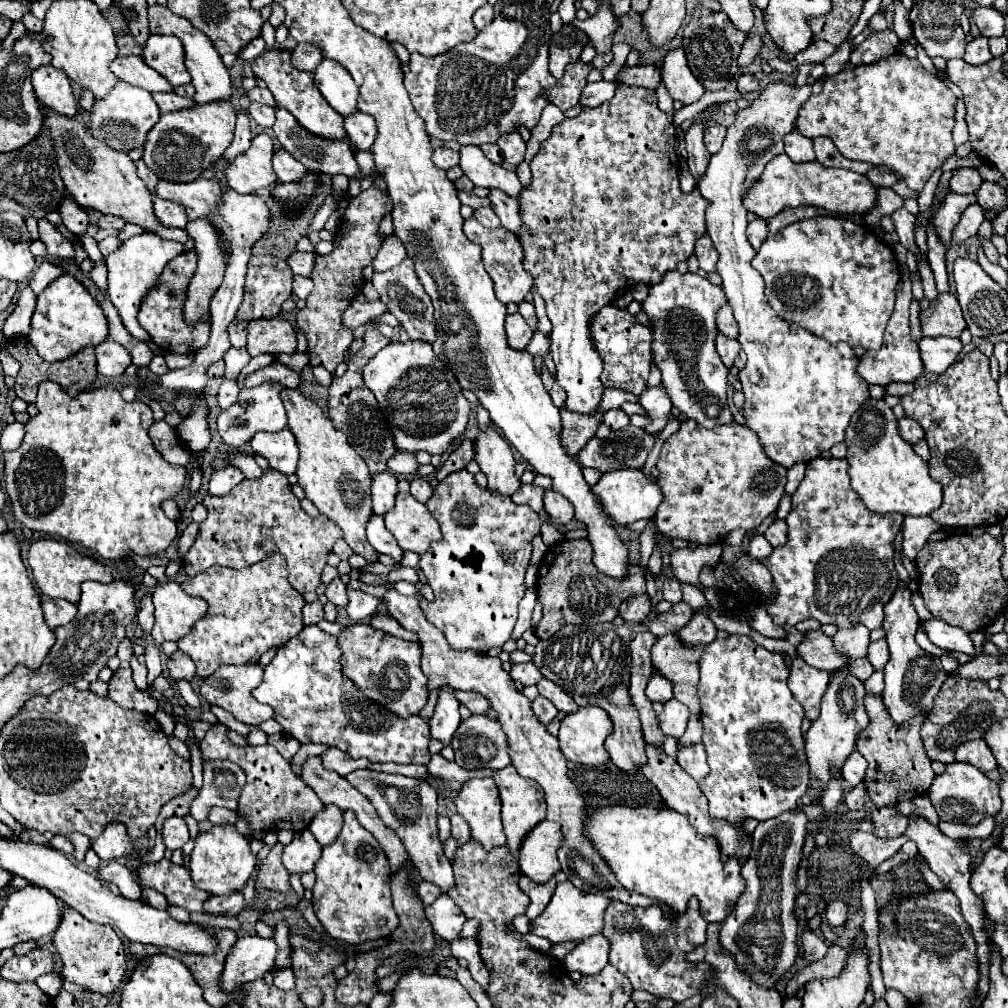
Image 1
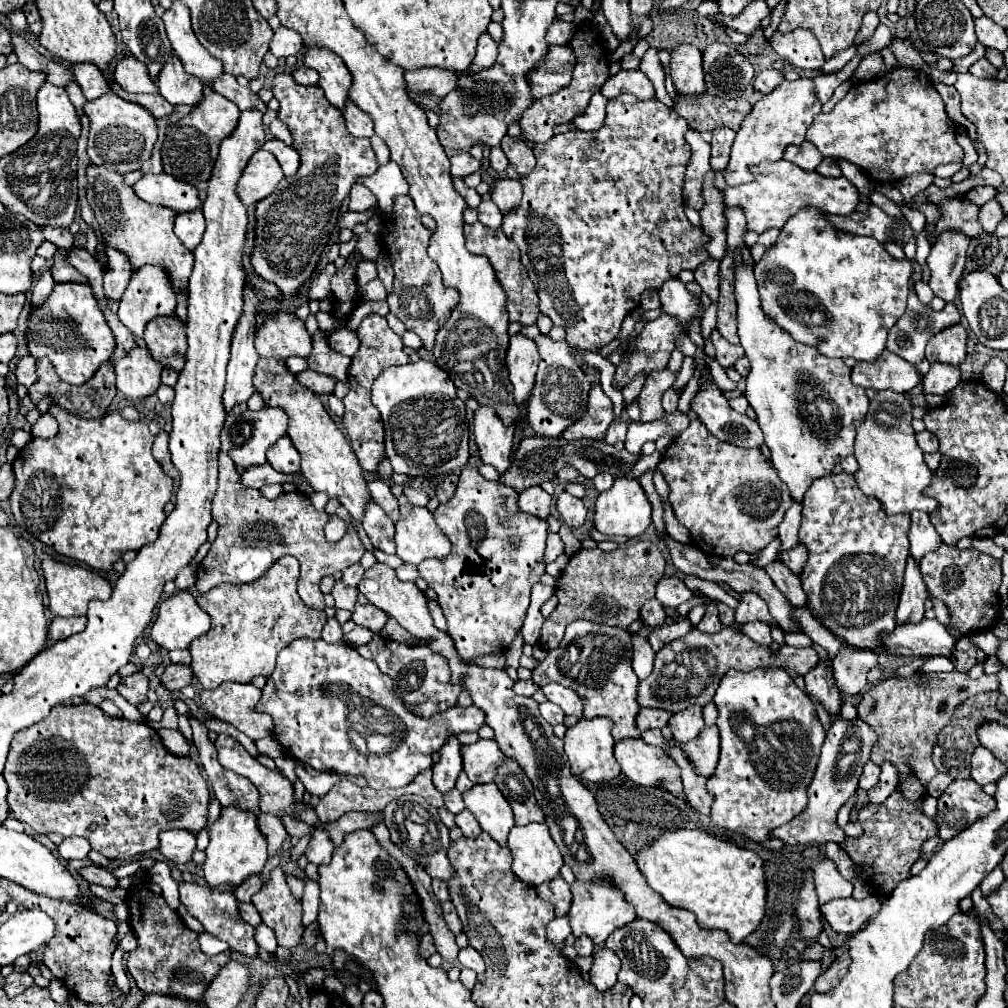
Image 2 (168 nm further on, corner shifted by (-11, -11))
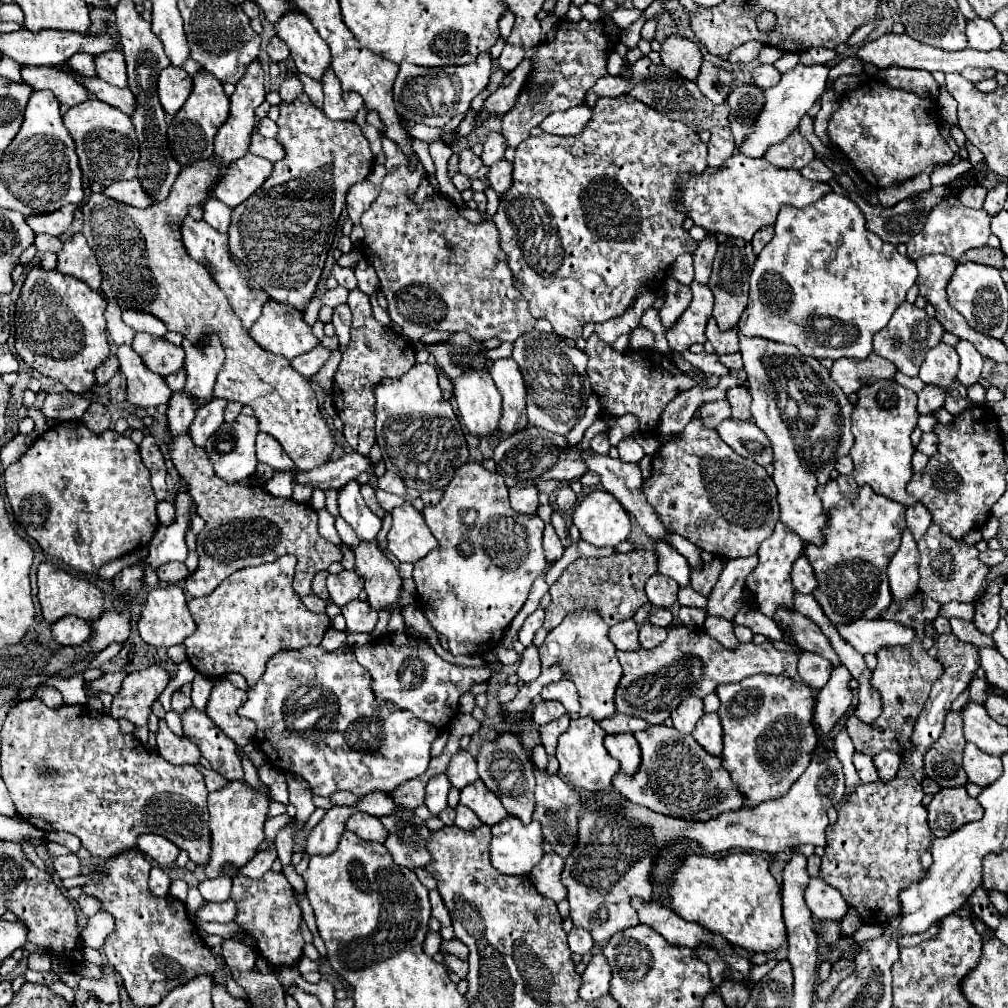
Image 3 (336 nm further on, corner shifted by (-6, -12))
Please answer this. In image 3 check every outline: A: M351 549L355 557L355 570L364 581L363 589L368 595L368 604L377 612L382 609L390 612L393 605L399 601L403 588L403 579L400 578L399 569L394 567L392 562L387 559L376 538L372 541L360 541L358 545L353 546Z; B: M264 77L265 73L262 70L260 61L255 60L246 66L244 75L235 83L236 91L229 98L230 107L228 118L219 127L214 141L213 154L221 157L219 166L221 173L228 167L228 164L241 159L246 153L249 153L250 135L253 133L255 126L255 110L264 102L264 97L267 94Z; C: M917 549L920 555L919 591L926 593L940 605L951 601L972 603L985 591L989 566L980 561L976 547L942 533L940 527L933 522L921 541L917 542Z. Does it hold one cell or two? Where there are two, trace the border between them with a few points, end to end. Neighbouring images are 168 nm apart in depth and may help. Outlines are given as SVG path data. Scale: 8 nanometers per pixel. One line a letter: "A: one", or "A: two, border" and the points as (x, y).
A: one
B: one
C: one

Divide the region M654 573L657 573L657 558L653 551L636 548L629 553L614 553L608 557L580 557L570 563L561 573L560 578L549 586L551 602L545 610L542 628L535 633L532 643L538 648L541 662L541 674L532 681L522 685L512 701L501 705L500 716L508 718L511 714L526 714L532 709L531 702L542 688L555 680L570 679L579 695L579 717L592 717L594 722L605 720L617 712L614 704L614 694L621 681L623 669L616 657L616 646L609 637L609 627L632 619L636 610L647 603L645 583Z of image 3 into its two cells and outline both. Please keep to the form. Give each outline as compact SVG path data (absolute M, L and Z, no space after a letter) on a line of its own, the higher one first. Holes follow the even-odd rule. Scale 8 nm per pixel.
M636 548L626 554L614 553L608 557L576 559L564 569L560 578L549 586L548 594L552 603L545 610L542 628L537 630L532 643L536 648L540 648L550 631L560 625L568 613L578 609L594 610L609 627L632 619L636 610L648 601L645 583L654 573L657 573L657 558L653 551L646 549Z
M578 609L568 613L560 625L554 627L553 631L547 635L543 645L538 648L541 662L541 674L532 681L522 685L518 694L512 701L501 705L500 716L508 718L511 714L526 714L524 711L532 709L531 702L536 695L541 694L542 688L555 680L570 679L574 683L579 695L580 709L579 717L592 717L594 722L605 720L606 717L613 716L617 712L614 704L614 694L621 681L623 669L616 657L616 646L613 645L609 637L609 626L604 622L599 613L590 609Z

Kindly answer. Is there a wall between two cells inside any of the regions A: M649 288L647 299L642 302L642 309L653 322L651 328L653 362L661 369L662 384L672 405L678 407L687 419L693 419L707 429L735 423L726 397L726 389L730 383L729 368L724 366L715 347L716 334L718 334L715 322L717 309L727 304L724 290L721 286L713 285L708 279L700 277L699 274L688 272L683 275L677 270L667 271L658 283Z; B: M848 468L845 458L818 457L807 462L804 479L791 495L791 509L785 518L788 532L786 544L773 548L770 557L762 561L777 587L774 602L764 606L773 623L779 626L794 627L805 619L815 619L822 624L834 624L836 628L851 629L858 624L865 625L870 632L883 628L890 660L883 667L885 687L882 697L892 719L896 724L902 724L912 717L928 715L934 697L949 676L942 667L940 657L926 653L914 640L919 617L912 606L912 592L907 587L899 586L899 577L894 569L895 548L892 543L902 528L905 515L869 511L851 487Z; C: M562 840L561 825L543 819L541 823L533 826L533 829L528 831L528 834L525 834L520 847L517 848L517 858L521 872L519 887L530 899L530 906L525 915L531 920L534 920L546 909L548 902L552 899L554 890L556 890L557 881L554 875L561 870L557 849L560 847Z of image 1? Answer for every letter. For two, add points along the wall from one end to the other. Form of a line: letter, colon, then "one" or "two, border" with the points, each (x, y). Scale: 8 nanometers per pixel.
A: one
B: two, border (898, 585), (882, 607), (884, 613), (882, 627)
C: two, border (521, 874), (539, 883), (553, 876)

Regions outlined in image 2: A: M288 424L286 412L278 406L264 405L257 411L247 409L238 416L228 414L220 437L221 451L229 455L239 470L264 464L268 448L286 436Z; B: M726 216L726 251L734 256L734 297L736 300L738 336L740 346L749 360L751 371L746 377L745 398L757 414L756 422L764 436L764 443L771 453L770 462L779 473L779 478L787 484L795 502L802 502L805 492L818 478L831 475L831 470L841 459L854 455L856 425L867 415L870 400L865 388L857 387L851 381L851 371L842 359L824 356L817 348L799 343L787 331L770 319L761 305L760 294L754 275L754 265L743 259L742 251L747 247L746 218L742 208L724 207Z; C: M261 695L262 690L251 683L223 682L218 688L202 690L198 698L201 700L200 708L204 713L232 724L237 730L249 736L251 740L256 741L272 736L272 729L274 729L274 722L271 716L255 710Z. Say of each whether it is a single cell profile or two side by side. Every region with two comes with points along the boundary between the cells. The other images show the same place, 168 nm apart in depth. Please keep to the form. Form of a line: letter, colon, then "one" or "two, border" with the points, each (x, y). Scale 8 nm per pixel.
A: one
B: one
C: one

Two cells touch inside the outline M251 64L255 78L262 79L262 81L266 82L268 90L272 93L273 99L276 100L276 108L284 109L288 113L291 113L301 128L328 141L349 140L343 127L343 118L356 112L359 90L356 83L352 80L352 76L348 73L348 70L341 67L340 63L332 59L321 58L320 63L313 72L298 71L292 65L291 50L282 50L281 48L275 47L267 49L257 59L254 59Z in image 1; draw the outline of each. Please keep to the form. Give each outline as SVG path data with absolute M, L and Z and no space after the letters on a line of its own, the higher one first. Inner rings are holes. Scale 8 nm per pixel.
M278 47L267 49L251 64L255 78L266 82L268 90L276 100L276 108L291 113L301 128L328 141L349 140L343 127L344 119L324 100L324 96L321 96L319 89L314 84L313 72L298 71L292 65L291 50L282 50Z
M321 58L313 70L313 81L321 96L341 117L348 117L357 110L359 90L348 70L332 59Z

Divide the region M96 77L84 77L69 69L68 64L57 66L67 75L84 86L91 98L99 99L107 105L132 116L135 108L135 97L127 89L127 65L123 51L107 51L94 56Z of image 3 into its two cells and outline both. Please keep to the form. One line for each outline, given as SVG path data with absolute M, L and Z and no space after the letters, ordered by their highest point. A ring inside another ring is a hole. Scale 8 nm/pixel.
M107 51L94 56L96 77L115 85L127 88L127 65L123 51Z
M68 64L56 68L67 75L71 75L76 82L84 86L91 98L99 99L99 101L103 101L107 105L120 109L126 115L132 116L132 113L134 113L135 97L130 89L115 87L115 85L103 81L99 77L84 77L76 74L75 71L69 69Z

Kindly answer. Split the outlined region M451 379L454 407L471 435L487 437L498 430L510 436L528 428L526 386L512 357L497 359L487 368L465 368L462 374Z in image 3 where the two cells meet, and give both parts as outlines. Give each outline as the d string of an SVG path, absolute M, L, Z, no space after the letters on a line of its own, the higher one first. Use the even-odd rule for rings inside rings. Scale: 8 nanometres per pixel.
M508 357L495 360L488 368L502 397L502 415L498 431L510 436L528 428L527 392L518 364L512 357Z
M465 368L462 374L451 379L454 388L452 389L454 407L468 432L478 437L487 437L496 432L502 415L502 397L489 373L489 368Z

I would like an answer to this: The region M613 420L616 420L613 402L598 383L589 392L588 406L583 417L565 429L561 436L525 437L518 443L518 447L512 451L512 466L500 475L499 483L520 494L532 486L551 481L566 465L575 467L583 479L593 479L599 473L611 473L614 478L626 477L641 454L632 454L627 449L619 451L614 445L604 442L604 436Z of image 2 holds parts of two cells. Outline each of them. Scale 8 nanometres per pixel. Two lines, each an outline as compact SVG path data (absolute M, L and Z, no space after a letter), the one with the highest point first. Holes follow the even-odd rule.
M600 383L592 386L588 406L583 417L576 420L561 433L565 441L593 439L604 441L604 436L613 420L616 420L611 398L605 395Z
M561 436L556 438L525 437L512 451L512 466L507 469L507 472L500 475L499 483L513 488L517 494L520 494L532 486L538 486L547 480L551 481L566 465L575 467L583 479L593 479L599 473L611 473L614 478L621 478L626 477L640 455L640 453L632 454L627 449L619 451L614 445L600 440L565 441Z

